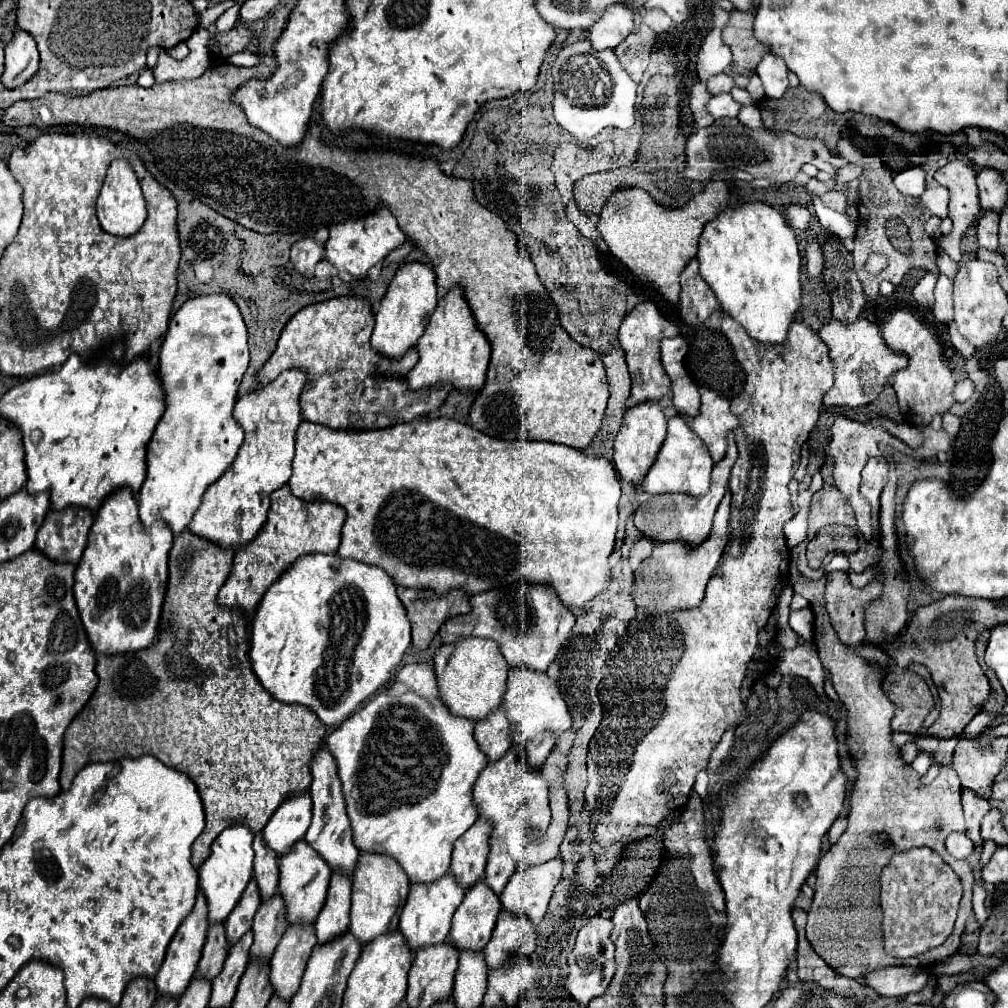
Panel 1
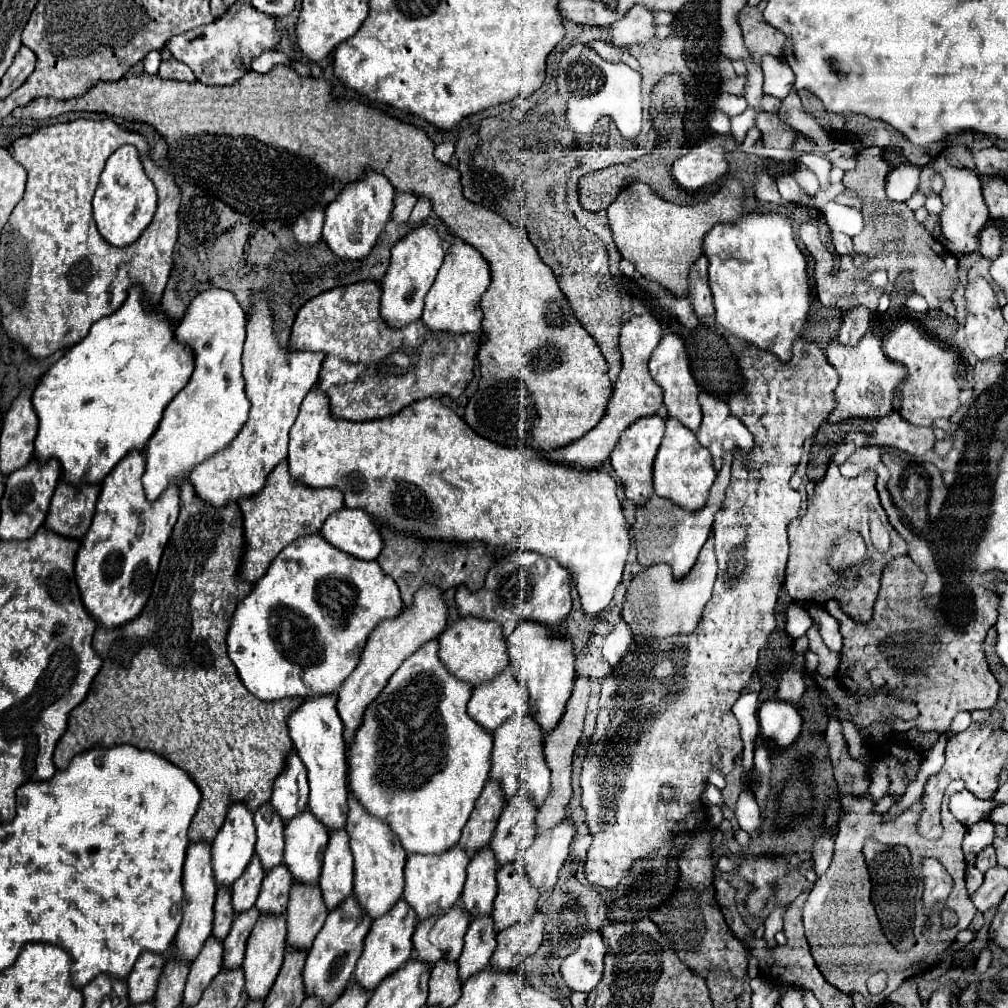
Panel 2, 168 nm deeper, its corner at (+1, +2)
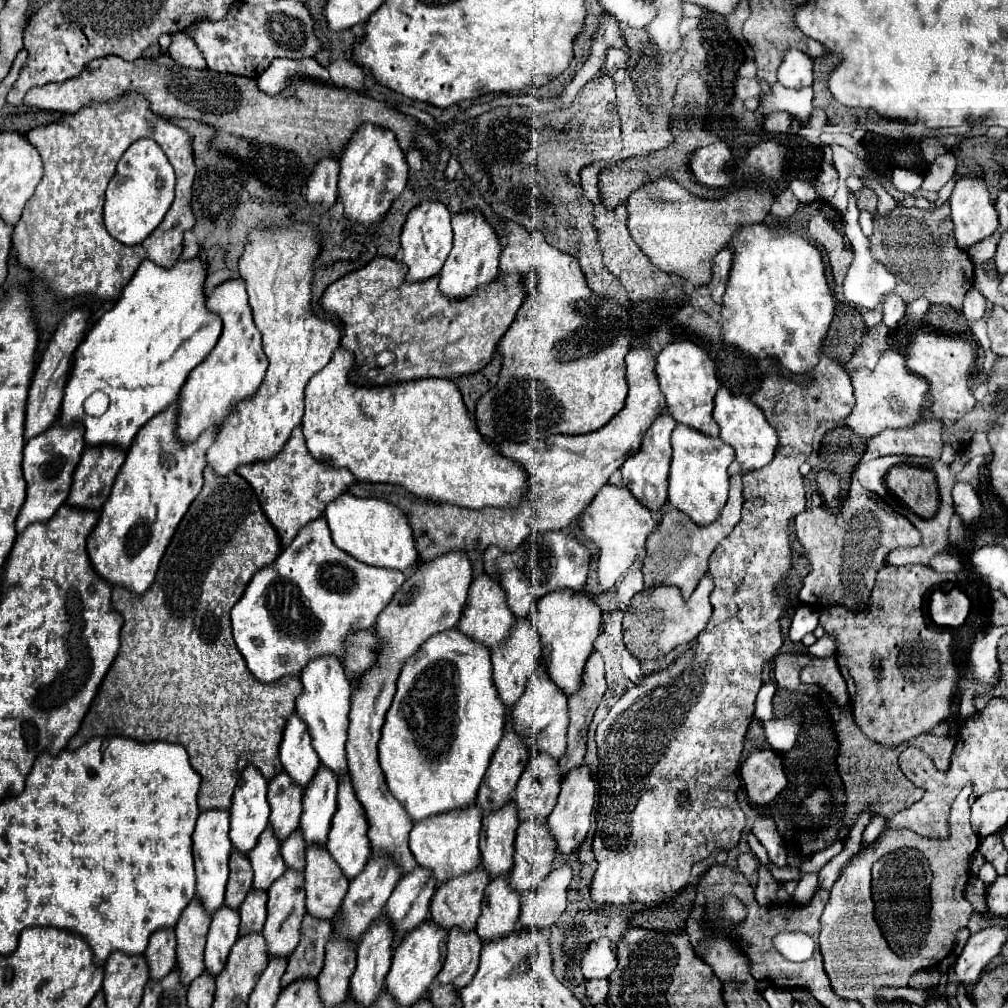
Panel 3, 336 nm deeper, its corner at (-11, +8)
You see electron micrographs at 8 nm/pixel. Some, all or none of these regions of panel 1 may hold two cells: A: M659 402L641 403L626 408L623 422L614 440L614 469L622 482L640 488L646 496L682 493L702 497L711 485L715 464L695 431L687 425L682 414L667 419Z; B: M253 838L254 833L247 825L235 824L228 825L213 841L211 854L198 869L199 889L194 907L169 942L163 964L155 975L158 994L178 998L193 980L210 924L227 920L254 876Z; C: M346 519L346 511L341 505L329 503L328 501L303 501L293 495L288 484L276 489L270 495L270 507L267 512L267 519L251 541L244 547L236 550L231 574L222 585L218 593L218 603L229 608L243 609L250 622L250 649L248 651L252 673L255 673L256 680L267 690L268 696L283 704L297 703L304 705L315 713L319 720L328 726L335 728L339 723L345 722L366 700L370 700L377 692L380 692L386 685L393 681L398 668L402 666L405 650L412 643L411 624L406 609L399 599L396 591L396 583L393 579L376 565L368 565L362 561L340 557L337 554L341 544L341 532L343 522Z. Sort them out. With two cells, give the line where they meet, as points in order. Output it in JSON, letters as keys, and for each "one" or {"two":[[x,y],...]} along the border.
{"A":{"two":[[668,419],[665,437],[661,442],[655,460],[644,474],[639,485],[640,487]]},"B":{"two":[[199,888],[206,900],[207,920],[210,923]]},"C":{"two":[[336,552],[307,552],[297,557],[264,591],[253,611],[253,616],[249,619]]}}

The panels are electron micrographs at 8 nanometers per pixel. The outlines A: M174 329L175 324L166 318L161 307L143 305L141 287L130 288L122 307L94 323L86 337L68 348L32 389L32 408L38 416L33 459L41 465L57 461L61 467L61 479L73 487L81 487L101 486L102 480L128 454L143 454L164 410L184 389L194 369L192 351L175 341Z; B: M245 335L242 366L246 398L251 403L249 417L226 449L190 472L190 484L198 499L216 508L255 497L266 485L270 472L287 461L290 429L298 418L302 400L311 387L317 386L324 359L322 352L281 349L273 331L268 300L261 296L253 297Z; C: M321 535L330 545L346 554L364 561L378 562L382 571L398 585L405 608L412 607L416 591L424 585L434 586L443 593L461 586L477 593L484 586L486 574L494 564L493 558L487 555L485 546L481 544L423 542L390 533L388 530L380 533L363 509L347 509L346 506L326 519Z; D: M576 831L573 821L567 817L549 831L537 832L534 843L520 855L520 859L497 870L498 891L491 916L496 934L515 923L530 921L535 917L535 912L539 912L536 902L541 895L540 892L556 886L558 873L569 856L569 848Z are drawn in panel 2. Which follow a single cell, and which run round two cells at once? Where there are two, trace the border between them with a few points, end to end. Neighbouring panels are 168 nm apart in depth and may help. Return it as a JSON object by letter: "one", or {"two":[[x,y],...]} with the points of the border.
{"A":"one","B":"one","C":{"two":[[380,533],[382,545],[375,560]]},"D":{"two":[[520,858],[523,873],[529,883],[539,892]]}}

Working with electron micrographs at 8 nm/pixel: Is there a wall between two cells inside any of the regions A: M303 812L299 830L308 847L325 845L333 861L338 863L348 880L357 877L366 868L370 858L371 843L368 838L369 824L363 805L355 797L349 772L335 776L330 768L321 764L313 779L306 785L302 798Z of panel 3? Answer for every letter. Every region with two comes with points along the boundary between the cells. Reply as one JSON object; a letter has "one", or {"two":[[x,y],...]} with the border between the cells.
{"A":{"two":[[338,777],[336,808],[331,816],[325,844]]}}

